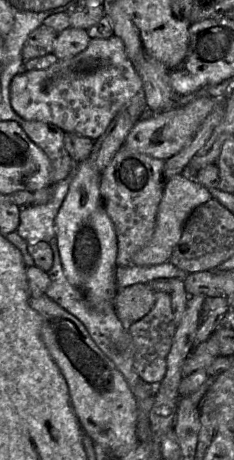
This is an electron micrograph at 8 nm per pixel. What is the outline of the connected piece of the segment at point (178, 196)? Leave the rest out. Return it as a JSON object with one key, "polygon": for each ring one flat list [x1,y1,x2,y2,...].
{"polygon":[[184,174,174,175,165,181,163,196,158,206,153,236,142,249,135,253,132,258,132,264,136,266,150,266,170,261,189,216,199,205,210,199,212,197,208,189]]}

